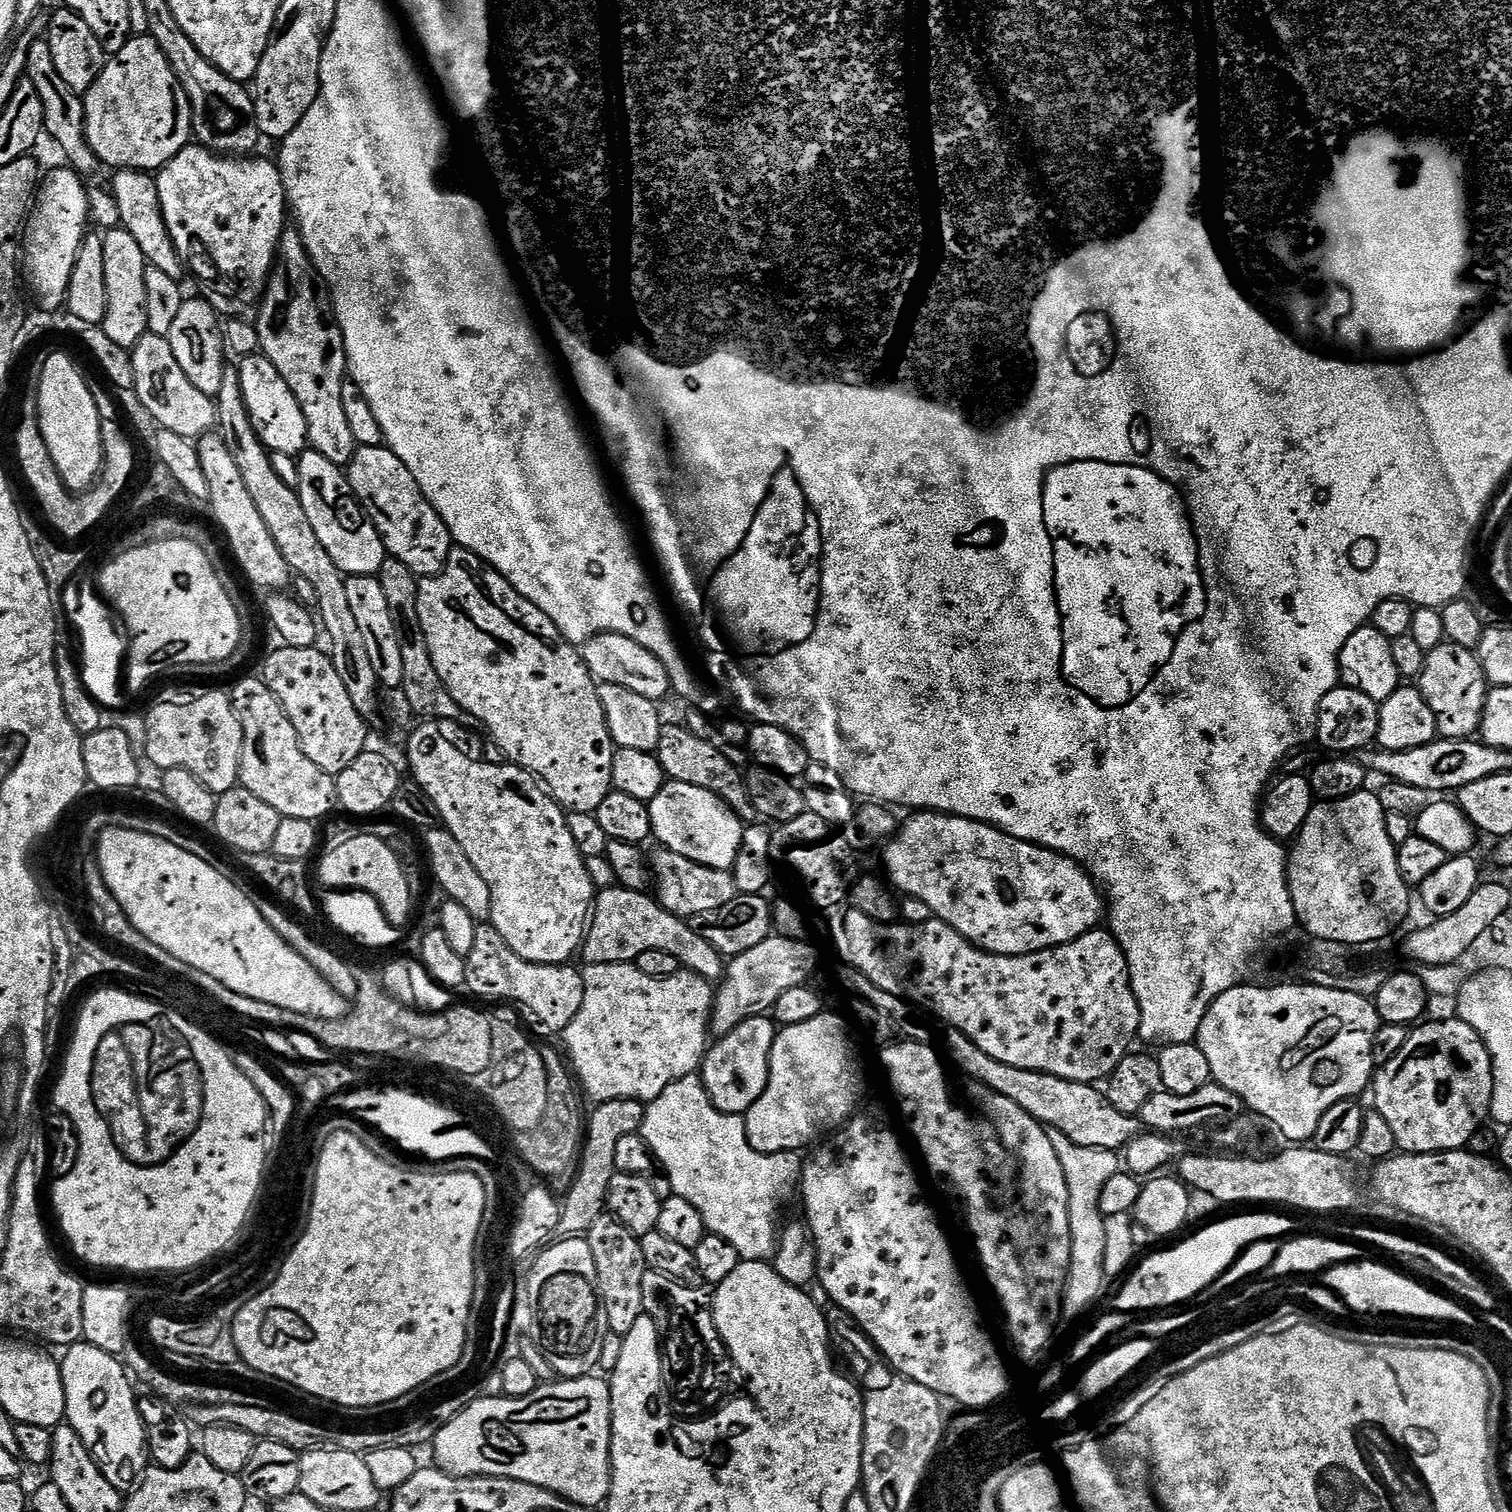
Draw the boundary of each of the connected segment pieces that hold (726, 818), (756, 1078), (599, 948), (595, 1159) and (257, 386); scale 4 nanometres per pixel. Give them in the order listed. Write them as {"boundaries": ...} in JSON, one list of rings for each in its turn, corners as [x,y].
{"boundaries":[[[[673,780],[665,783],[656,797],[647,801],[647,806],[652,836],[660,839],[659,843],[663,847],[702,866],[710,866],[723,872],[732,869],[742,846],[745,825],[719,798],[710,794],[710,790]]],[[[771,1015],[746,1018],[730,1034],[719,1037],[707,1049],[702,1063],[702,1079],[709,1098],[718,1110],[726,1114],[739,1116],[748,1111],[754,1102],[766,1090],[768,1071],[770,1070],[770,1054],[776,1041],[778,1025]]],[[[602,888],[597,891],[592,905],[590,927],[582,945],[583,963],[626,963],[631,964],[646,950],[666,950],[678,958],[681,969],[688,969],[709,982],[724,979],[725,957],[720,955],[706,938],[698,938],[690,930],[687,919],[670,914],[660,901],[647,896],[647,891],[634,888]]],[[[637,1100],[606,1101],[604,1103],[597,1103],[592,1109],[594,1109],[592,1117],[589,1120],[587,1117],[586,1131],[582,1136],[578,1167],[575,1175],[571,1177],[568,1191],[563,1193],[560,1205],[561,1222],[558,1232],[564,1238],[583,1237],[590,1230],[590,1226],[594,1226],[594,1222],[598,1222],[598,1218],[605,1215],[610,1178],[614,1178],[614,1174],[617,1172],[614,1166],[614,1150],[618,1147],[618,1142],[622,1142],[622,1138],[639,1133],[644,1121],[645,1105]]],[[[262,354],[243,357],[239,361],[240,385],[242,398],[246,398],[246,410],[250,410],[250,422],[261,442],[269,452],[299,457],[309,447],[306,414],[302,414],[302,406],[298,398],[286,386],[282,374],[274,370],[274,366]]]]}

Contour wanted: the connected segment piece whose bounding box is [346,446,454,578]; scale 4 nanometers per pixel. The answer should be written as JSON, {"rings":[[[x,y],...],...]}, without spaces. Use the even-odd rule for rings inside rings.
{"rings":[[[386,446],[379,448],[357,447],[346,475],[352,495],[360,502],[374,527],[380,532],[384,551],[398,562],[406,562],[418,578],[437,576],[446,566],[454,541],[446,522],[434,510],[434,506],[422,494],[414,474]]]}

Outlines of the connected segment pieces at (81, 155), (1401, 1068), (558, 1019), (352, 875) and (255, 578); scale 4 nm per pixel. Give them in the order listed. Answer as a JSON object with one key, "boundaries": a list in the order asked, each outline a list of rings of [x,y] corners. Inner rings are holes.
{"boundaries":[[[[45,39],[36,40],[31,44],[27,56],[27,79],[32,82],[38,90],[39,97],[42,98],[44,112],[45,133],[56,142],[57,146],[66,156],[65,160],[80,175],[88,177],[101,171],[100,159],[94,154],[85,136],[85,106],[83,97],[72,91],[70,86],[58,75],[50,46]],[[88,175],[88,176],[87,176]]],[[[1451,1019],[1413,1027],[1406,1046],[1375,1073],[1374,1108],[1390,1122],[1401,1153],[1463,1149],[1471,1135],[1489,1119],[1494,1074],[1488,1048],[1465,1020]]],[[[484,922],[477,927],[474,934],[474,947],[470,949],[470,954],[466,958],[466,978],[464,979],[467,991],[472,991],[476,996],[485,996],[488,1000],[513,1000],[516,1004],[525,1004],[530,1011],[536,1015],[536,1020],[544,1028],[549,1028],[550,1031],[556,1034],[563,1033],[564,1028],[570,1026],[570,1022],[575,1015],[578,1014],[579,1007],[582,1006],[583,1000],[583,978],[581,976],[581,969],[578,967],[572,968],[568,964],[531,964],[522,958],[518,958],[518,954],[514,954],[514,950],[510,950],[510,946],[506,946],[506,942],[502,938],[502,934],[498,934],[498,930],[492,927],[491,923]]],[[[352,836],[341,844],[336,844],[320,860],[320,880],[328,890],[351,890],[370,894],[382,906],[382,910],[395,928],[407,929],[408,919],[412,916],[414,897],[410,894],[410,885],[406,883],[406,874],[402,874],[402,866],[377,836]]],[[[209,434],[200,437],[198,447],[204,484],[210,486],[207,503],[212,507],[212,516],[216,519],[217,526],[224,531],[224,536],[232,547],[232,556],[237,564],[235,567],[244,571],[245,581],[248,579],[250,583],[266,589],[266,592],[285,591],[291,585],[291,568],[277,549],[277,543],[271,537],[258,506],[254,506],[254,498],[250,498],[250,493],[246,491],[246,482],[242,482],[242,474],[238,471],[230,450],[226,450],[226,442],[219,434]]]]}

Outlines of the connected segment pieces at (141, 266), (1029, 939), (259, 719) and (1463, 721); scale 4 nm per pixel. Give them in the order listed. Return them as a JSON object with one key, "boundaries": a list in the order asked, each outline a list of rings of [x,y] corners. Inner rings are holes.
{"boundaries":[[[[116,226],[109,232],[103,233],[106,257],[106,282],[108,283],[108,305],[104,315],[103,329],[111,341],[127,350],[133,348],[148,332],[146,318],[146,290],[144,289],[144,275],[150,267],[145,260],[134,234],[130,234],[123,226]]],[[[927,810],[917,811],[915,814],[909,816],[912,817],[905,824],[903,821],[899,825],[895,837],[883,845],[882,848],[882,853],[884,852],[885,872],[883,872],[883,875],[886,877],[887,883],[897,893],[903,894],[905,897],[913,896],[922,902],[926,902],[926,906],[930,906],[935,919],[944,920],[954,930],[958,930],[958,934],[962,934],[971,944],[976,945],[978,948],[983,948],[985,952],[992,952],[996,956],[1021,956],[1022,954],[1030,954],[1031,952],[1041,952],[1047,948],[1057,948],[1059,944],[1069,944],[1082,934],[1093,931],[1099,925],[1096,923],[1099,920],[1101,923],[1105,919],[1105,897],[1102,895],[1096,881],[1089,876],[1087,870],[1077,860],[1071,860],[1068,856],[1064,856],[1060,852],[1055,852],[1049,848],[1040,848],[1037,844],[1019,840],[1002,830],[992,827],[990,824],[983,824],[970,818],[950,816],[942,812],[929,812]]],[[[247,676],[240,678],[245,678],[245,680],[237,679],[235,681],[237,684],[230,688],[232,709],[240,720],[244,735],[239,783],[246,790],[250,790],[250,794],[262,798],[262,802],[266,802],[266,806],[274,806],[274,810],[278,810],[278,814],[282,818],[289,816],[290,818],[306,818],[317,822],[323,821],[323,816],[330,815],[332,807],[335,809],[338,804],[334,777],[318,770],[318,766],[314,766],[314,762],[310,762],[310,758],[306,758],[294,726],[290,726],[290,718],[286,718],[278,698],[274,698],[270,686],[266,686],[263,679],[256,677],[255,680],[254,677]]],[[[1447,642],[1427,653],[1426,666],[1418,678],[1418,689],[1436,719],[1436,731],[1445,740],[1466,740],[1479,733],[1489,687],[1479,655],[1473,649]]]]}

